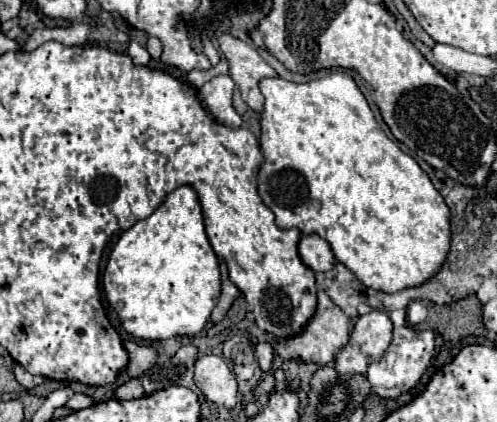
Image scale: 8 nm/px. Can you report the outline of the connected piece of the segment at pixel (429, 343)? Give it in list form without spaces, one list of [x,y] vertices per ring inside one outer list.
[[[407,326],[405,338],[393,338],[389,350],[385,350],[381,360],[367,368],[367,380],[371,384],[373,394],[381,398],[397,398],[409,392],[421,380],[425,370],[431,366],[433,358],[435,358],[435,332],[433,330],[419,332]]]

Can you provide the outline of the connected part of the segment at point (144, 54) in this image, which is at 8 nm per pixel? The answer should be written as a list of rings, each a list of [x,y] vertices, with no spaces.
[[[135,40],[129,44],[127,54],[135,60],[135,64],[149,64],[149,60],[151,60],[149,52],[145,50],[145,46],[141,46],[141,44],[139,44],[139,42],[135,42]]]

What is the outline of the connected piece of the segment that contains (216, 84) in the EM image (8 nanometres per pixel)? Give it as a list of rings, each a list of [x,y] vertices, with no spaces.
[[[225,74],[225,76],[215,76],[211,78],[201,90],[199,90],[199,98],[203,100],[203,104],[207,104],[207,110],[223,124],[227,126],[239,126],[241,124],[241,116],[235,112],[233,104],[231,104],[231,96],[233,96],[233,80]]]

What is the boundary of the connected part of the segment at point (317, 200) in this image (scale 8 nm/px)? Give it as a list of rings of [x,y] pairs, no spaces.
[[[331,72],[323,78],[303,82],[303,84],[273,76],[273,78],[263,78],[259,82],[259,88],[261,88],[261,94],[265,96],[265,104],[263,104],[261,118],[259,118],[259,126],[261,126],[259,142],[261,142],[261,152],[263,152],[263,164],[257,172],[257,192],[263,200],[263,204],[275,214],[275,224],[281,230],[299,228],[301,234],[319,234],[321,238],[325,238],[331,244],[331,250],[333,250],[337,262],[347,266],[367,288],[373,288],[373,290],[399,292],[403,288],[423,284],[423,280],[427,280],[427,276],[433,276],[439,270],[439,264],[443,264],[443,256],[447,256],[447,248],[449,248],[449,240],[451,240],[449,238],[449,208],[447,208],[445,200],[441,198],[441,194],[433,188],[429,176],[415,162],[415,158],[401,152],[401,148],[391,138],[387,138],[387,134],[381,130],[381,126],[375,122],[375,116],[365,100],[365,96],[357,88],[355,80],[345,72]]]

